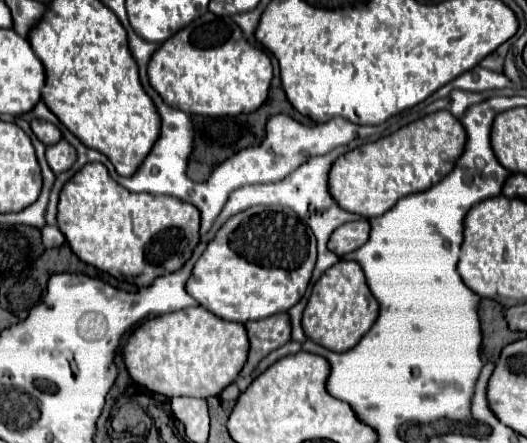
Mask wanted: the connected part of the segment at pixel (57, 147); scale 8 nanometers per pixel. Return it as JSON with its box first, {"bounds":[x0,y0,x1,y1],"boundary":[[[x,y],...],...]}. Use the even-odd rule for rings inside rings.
{"bounds":[47,139,77,175],"boundary":[[[63,139],[63,141],[47,147],[47,161],[49,161],[49,167],[53,169],[53,173],[59,175],[73,167],[73,163],[77,161],[77,151],[73,145],[69,145]]]}

